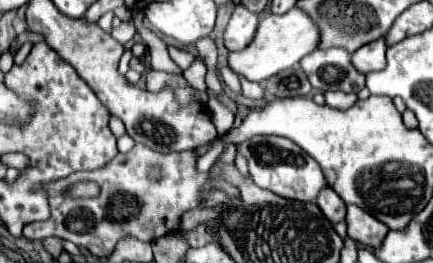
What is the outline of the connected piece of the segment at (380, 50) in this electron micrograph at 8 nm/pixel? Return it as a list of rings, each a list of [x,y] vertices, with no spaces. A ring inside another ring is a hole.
[[[378,39],[378,41],[372,41],[370,45],[364,45],[360,47],[354,55],[352,55],[352,65],[362,73],[362,75],[368,75],[372,71],[380,71],[386,63],[386,43],[384,39]]]

